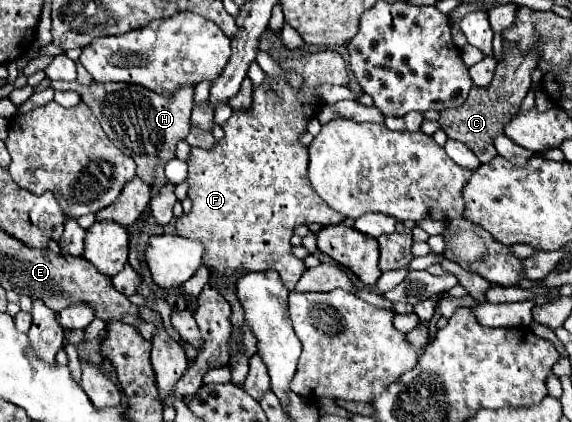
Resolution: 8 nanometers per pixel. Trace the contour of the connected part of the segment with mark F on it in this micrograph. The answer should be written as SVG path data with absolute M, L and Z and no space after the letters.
M322 50L322 52L304 52L304 54L288 54L290 58L278 58L282 68L300 72L304 78L304 86L300 90L294 90L284 78L266 78L266 82L258 88L254 88L254 104L250 110L244 112L234 112L230 120L222 126L224 128L224 138L214 144L212 150L202 150L202 148L192 148L192 156L188 160L188 198L192 200L192 210L188 214L182 214L176 220L176 230L180 236L190 238L190 240L200 240L206 254L204 254L204 264L208 270L216 276L218 280L218 290L220 294L230 302L232 306L232 324L240 326L244 336L242 344L246 348L248 356L254 356L256 352L256 338L244 324L242 308L238 304L238 298L234 294L234 286L224 290L224 280L234 274L236 270L244 272L262 272L262 270L276 270L286 284L288 290L294 290L296 282L304 274L306 266L302 260L294 258L290 254L290 238L294 234L294 226L298 224L340 224L344 218L342 214L334 212L310 186L308 180L308 148L300 144L298 136L306 132L308 120L314 116L318 96L314 92L316 86L320 84L340 84L344 86L348 82L348 72L346 72L346 62L344 58L334 52L334 50Z

